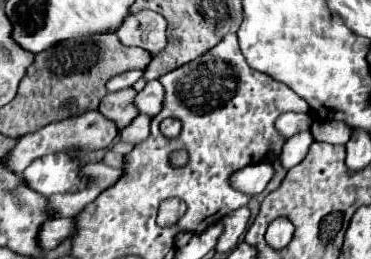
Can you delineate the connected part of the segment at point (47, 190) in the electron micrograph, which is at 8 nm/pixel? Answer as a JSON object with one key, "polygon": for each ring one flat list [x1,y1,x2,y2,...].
{"polygon":[[66,152,34,160,20,176,28,188,42,196,84,188,84,182,78,176,78,160]]}

